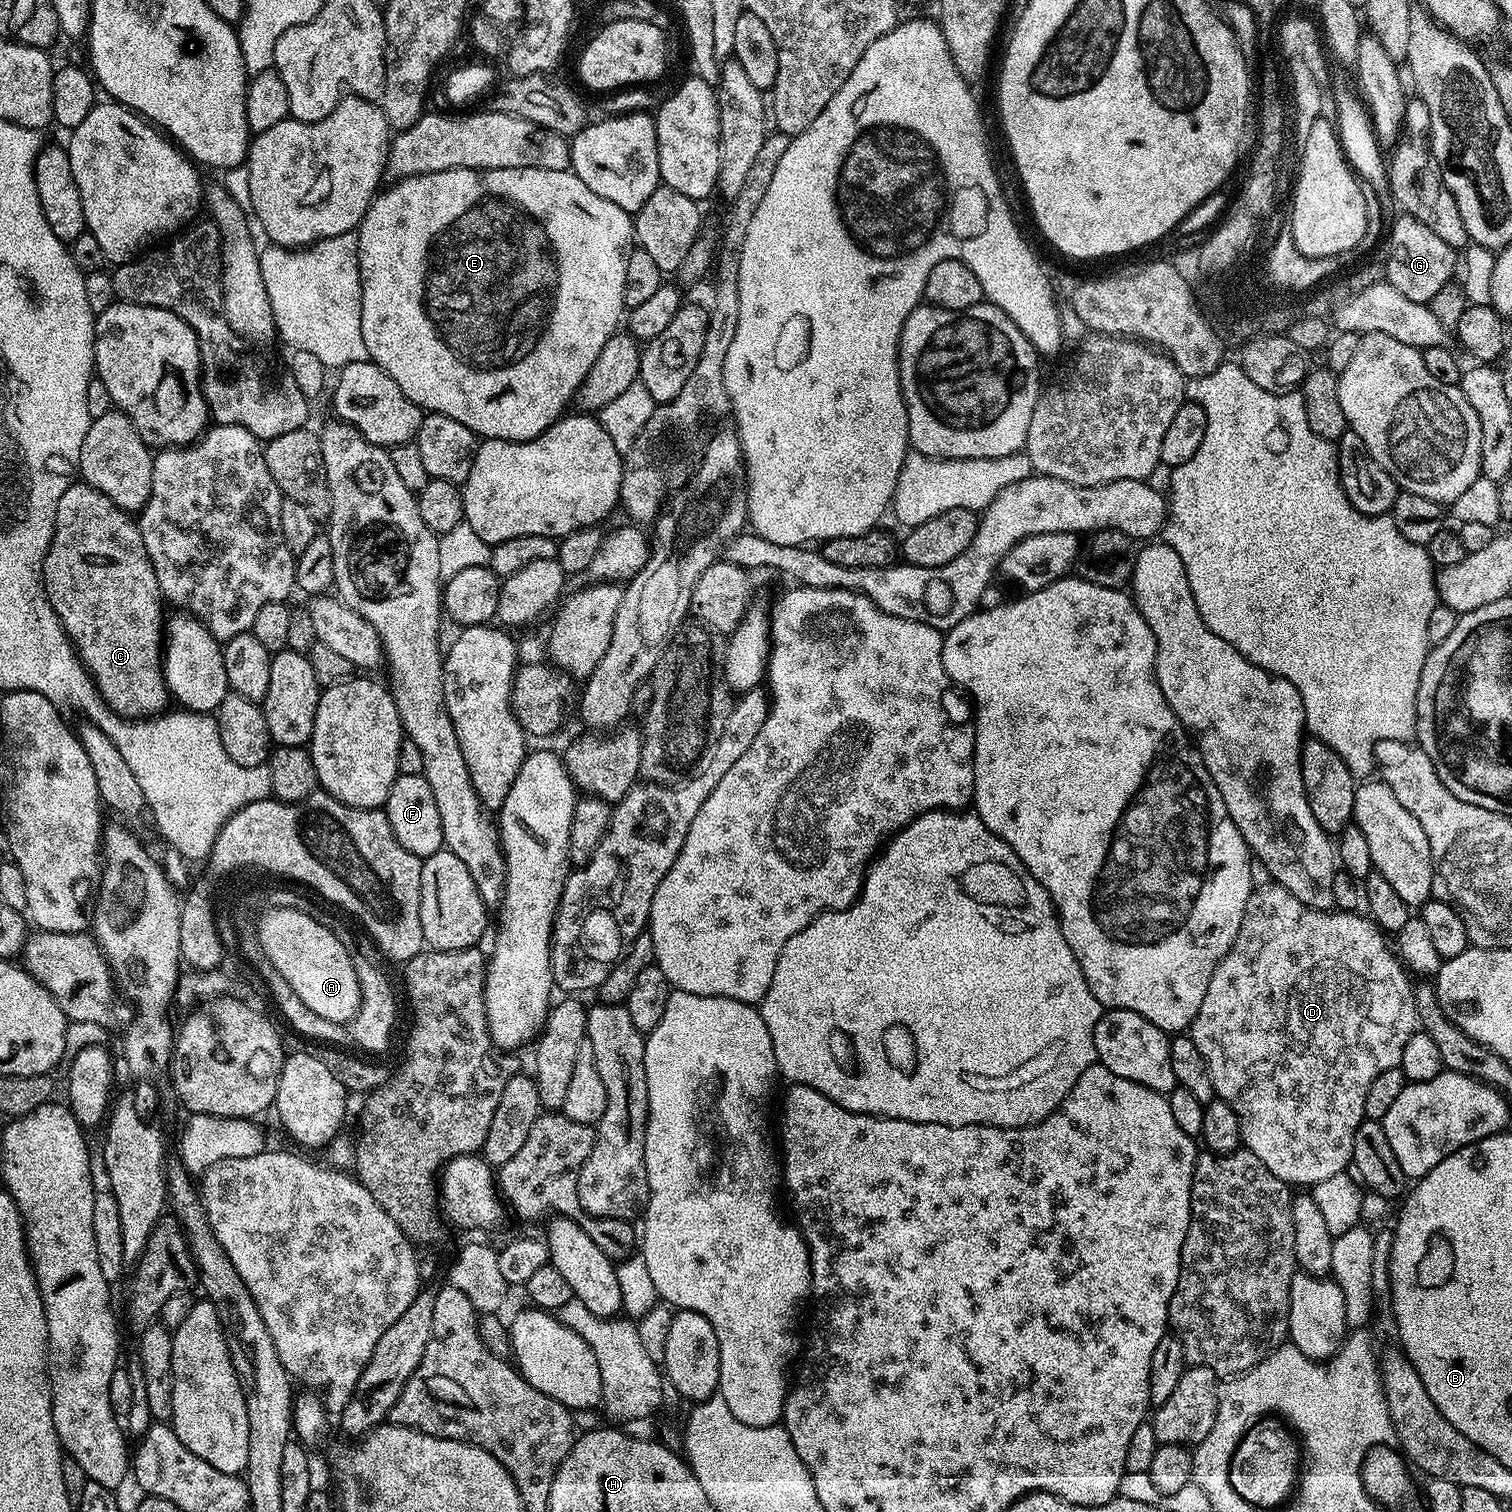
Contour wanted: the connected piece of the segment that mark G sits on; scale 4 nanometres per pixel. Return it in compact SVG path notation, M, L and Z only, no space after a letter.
M1397 215L1396 219L1391 221L1388 232L1388 257L1382 260L1384 265L1384 274L1387 283L1394 286L1394 290L1406 294L1410 302L1427 304L1442 290L1442 286L1453 283L1455 274L1458 272L1458 252L1451 248L1434 230L1422 226L1418 218Z

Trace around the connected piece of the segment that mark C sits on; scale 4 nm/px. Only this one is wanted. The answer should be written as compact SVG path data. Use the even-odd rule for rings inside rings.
M71 484L58 502L56 525L44 559L44 589L104 703L125 718L157 715L163 709L160 707L170 700L162 669L166 604L160 595L154 566L146 554L139 523L89 484Z

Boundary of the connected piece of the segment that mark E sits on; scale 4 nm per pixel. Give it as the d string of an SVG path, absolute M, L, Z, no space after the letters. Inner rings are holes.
M455 168L454 170L438 170L430 174L421 176L406 176L403 180L395 181L391 186L385 187L373 199L372 205L366 210L366 214L360 220L358 238L358 266L360 267L360 297L362 298L362 338L366 341L366 350L368 359L373 364L386 370L394 382L425 413L431 414L437 412L446 418L454 418L454 422L462 422L471 432L475 432L477 437L487 438L489 440L533 440L543 434L550 425L565 415L567 404L573 403L576 391L582 386L586 374L590 374L590 368L594 362L598 362L598 354L602 354L602 346L613 334L618 331L622 324L622 317L625 315L624 306L624 287L626 286L626 266L628 265L628 253L634 244L634 220L626 210L614 206L614 202L606 202L602 194L594 194L582 178L578 178L575 172L569 170L542 170L541 168L515 168L514 170L490 170L485 168L477 170L475 168Z

